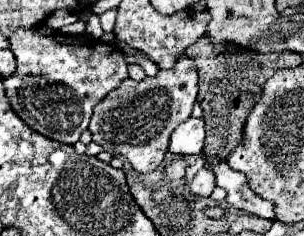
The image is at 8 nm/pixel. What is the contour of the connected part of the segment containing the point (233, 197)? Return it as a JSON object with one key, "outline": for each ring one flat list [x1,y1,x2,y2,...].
{"outline":[[210,157,206,161,206,167,210,167,216,175,216,183,218,187,226,189,226,201,242,211,254,213,258,217,266,217,266,219,274,219,276,211,272,201,268,199,260,199,260,195,252,193,252,189,248,187,248,179,244,177,244,173,234,171,226,161,218,161,216,157]]}

